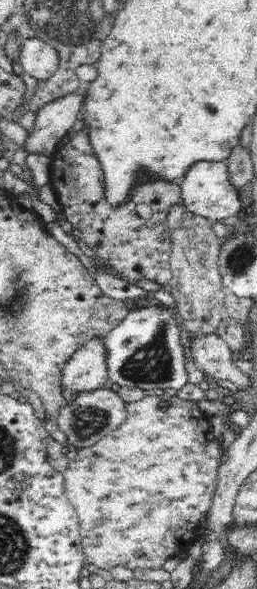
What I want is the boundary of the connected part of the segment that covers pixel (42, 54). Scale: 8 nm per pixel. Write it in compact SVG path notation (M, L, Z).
M36 35L22 39L18 45L18 59L24 73L42 81L58 68L59 57L53 46L47 45Z

